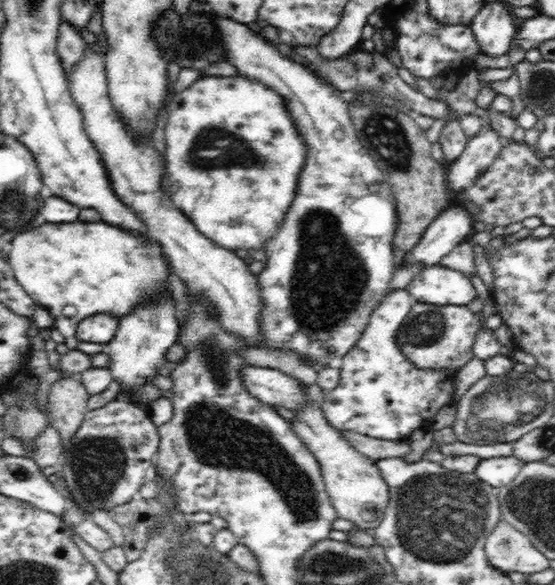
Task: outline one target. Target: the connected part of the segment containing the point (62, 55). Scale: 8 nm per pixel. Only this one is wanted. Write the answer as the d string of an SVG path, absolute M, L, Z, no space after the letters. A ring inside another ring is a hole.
M62 21L58 28L56 49L65 73L70 72L83 59L85 46L87 44L81 33L73 25Z

